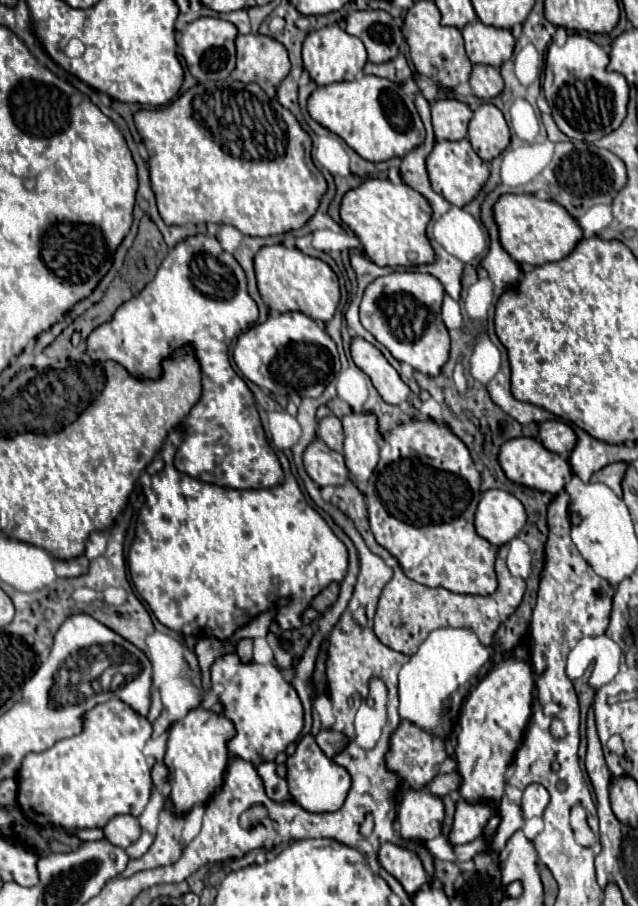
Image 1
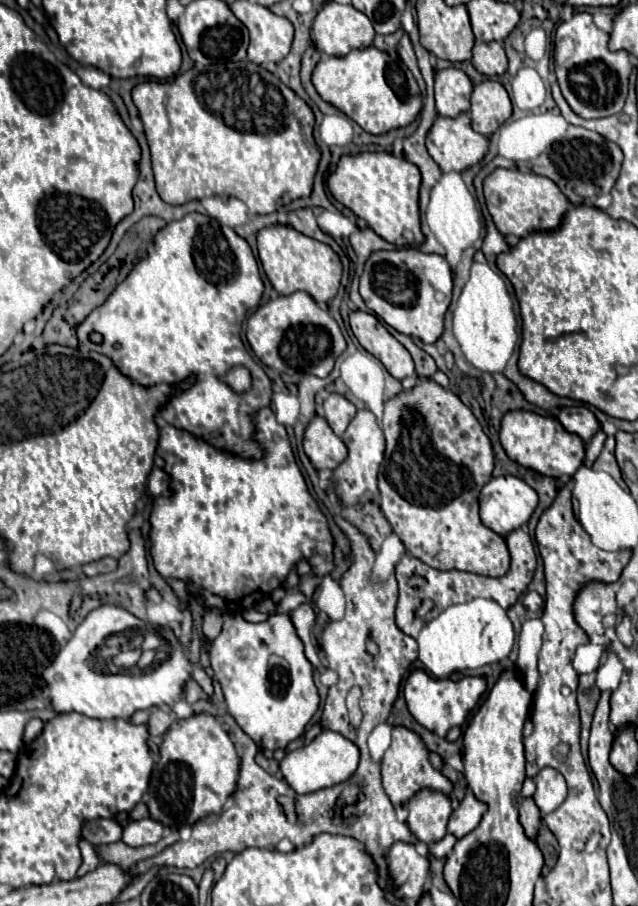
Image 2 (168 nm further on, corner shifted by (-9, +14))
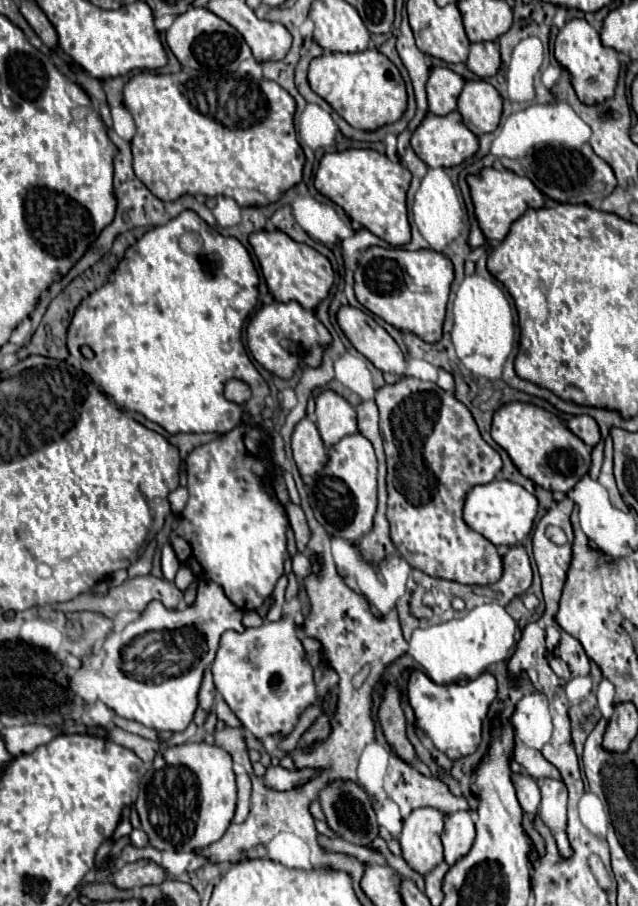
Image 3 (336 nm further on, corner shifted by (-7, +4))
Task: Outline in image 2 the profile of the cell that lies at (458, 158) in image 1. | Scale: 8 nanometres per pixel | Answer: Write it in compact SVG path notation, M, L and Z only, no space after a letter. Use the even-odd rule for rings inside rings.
M468 113L454 119L438 115L426 135L426 149L444 173L462 171L486 155L488 137L472 129Z

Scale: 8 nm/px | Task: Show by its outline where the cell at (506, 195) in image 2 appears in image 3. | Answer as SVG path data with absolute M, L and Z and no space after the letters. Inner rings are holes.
M482 169L478 175L468 177L472 203L476 209L476 217L480 223L482 233L488 241L504 241L512 223L524 215L526 209L542 209L546 207L546 197L528 177L520 177L512 171L500 171L500 169Z

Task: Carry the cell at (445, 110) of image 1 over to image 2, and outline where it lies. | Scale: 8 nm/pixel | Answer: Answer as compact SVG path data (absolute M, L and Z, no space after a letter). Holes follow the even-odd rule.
M456 67L436 71L436 111L442 117L456 117L468 111L468 101L472 93L472 81L468 75Z

